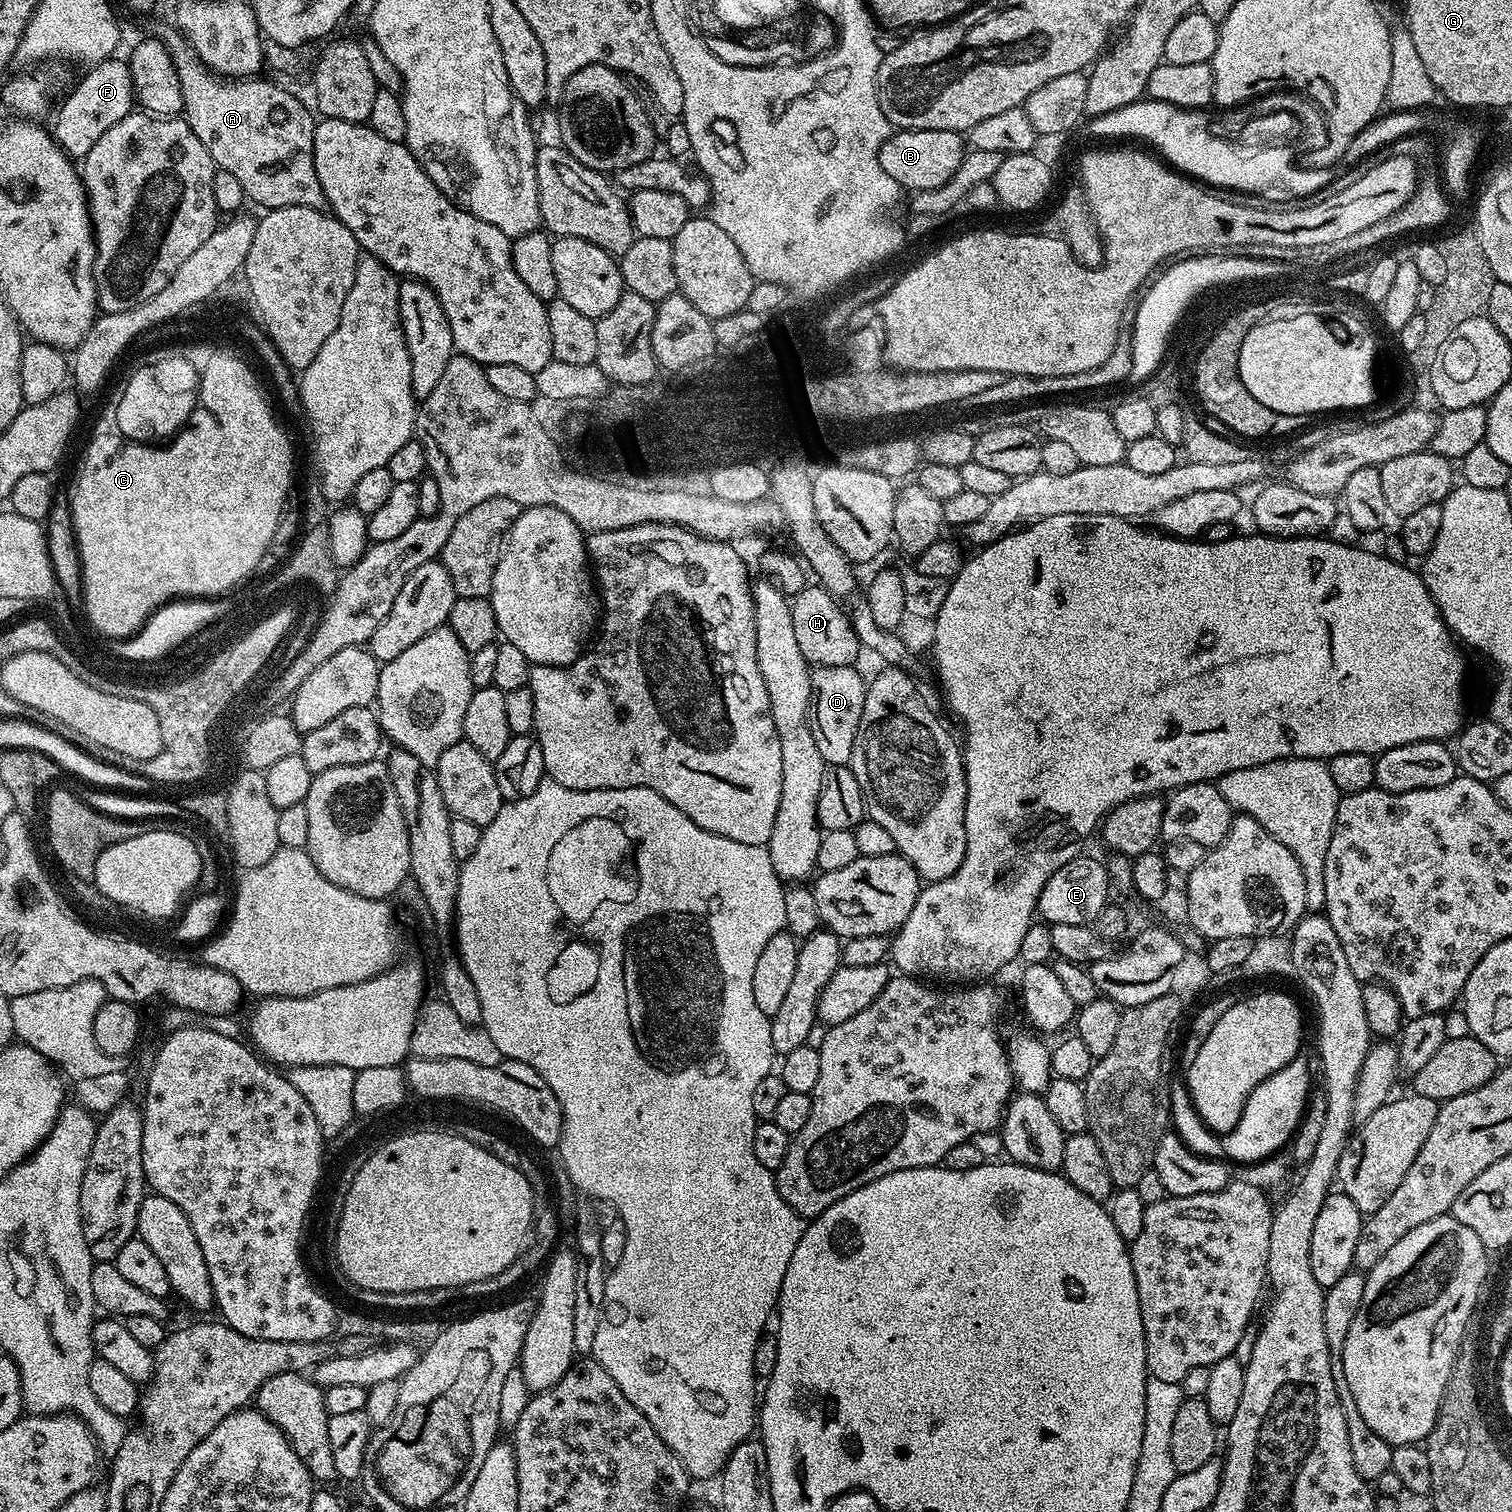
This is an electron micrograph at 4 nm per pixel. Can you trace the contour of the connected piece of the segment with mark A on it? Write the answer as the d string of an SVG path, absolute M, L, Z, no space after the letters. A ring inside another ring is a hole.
M179 30L171 31L166 34L163 33L162 39L165 46L170 50L170 58L174 58L174 70L178 70L178 83L182 85L182 102L184 103L182 118L190 126L190 130L194 130L194 135L198 137L198 142L202 142L202 146L206 146L206 150L210 154L213 162L216 163L217 169L226 174L234 174L234 178L238 178L238 183L242 186L245 197L251 203L253 200L254 203L261 204L261 209L271 210L274 208L285 208L286 206L306 206L307 208L327 209L328 200L324 196L322 182L318 182L318 172L314 170L314 130L316 129L317 121L315 119L312 120L312 116L314 117L313 109L309 105L308 109L294 93L287 92L282 85L275 84L272 80L217 76L216 73L210 71L198 58L196 51L188 44L188 39Z

